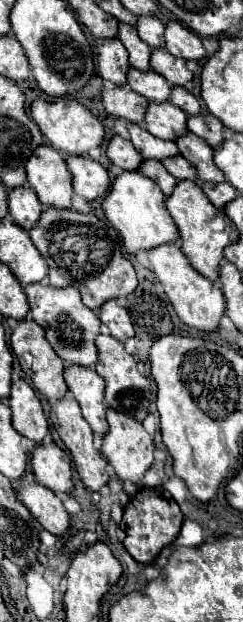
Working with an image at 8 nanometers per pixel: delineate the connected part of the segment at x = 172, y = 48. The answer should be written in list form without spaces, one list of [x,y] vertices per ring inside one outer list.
[[[167,20],[165,24],[165,48],[179,58],[191,58],[191,60],[201,60],[205,58],[205,48],[201,44],[201,38],[185,28],[177,20]]]

